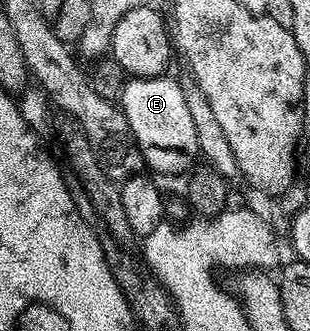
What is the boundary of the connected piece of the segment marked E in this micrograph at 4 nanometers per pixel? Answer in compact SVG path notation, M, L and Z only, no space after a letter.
M169 75L160 77L133 77L126 80L119 100L122 111L131 123L137 145L145 156L145 164L154 174L188 174L201 157L199 139L195 135L195 123L187 109L187 102L180 84Z

